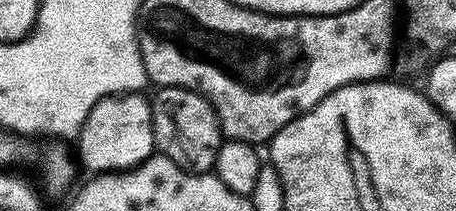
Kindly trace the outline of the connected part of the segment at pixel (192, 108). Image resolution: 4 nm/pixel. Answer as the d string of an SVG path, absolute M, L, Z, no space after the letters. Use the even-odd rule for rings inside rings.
M163 86L160 87L156 91L157 95L152 95L151 105L153 108L153 144L154 147L160 153L164 154L165 157L170 158L176 166L179 168L183 168L189 174L208 174L210 171L214 169L217 165L217 153L219 152L219 148L221 147L221 143L223 141L223 135L221 132L221 121L218 120L217 114L213 111L213 105L209 103L209 99L202 96L202 94L197 93L195 90L188 90L187 88L183 88L182 86Z

